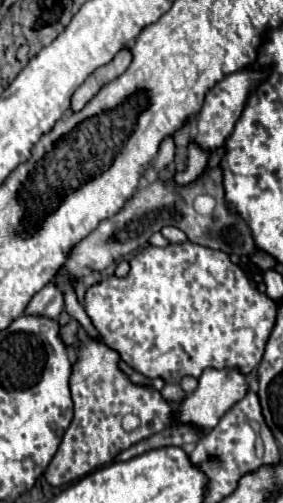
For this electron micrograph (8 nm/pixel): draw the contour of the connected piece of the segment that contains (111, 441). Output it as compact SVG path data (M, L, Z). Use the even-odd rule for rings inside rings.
M71 319L67 325L61 327L61 341L75 353L73 369L71 369L71 397L75 403L75 415L69 429L63 435L63 441L53 455L49 467L45 469L45 479L51 487L61 487L73 483L87 473L109 465L117 453L129 449L131 445L159 433L171 423L173 407L161 397L157 389L151 385L135 385L127 373L119 369L119 353L109 349L101 339L81 339L79 337L81 325ZM133 413L141 419L137 431L127 433L121 427L121 419Z

